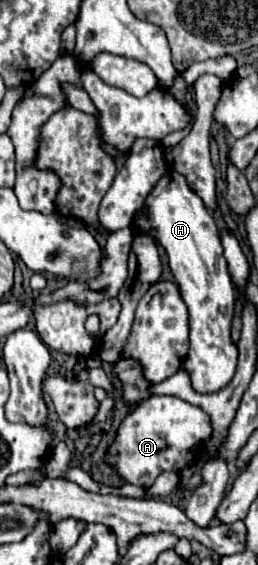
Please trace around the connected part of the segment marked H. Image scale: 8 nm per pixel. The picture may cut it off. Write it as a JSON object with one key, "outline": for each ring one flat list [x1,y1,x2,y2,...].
{"outline":[[170,170,158,180,158,184,146,196,144,208,146,210,136,212,134,228,150,234,158,244,164,246,170,258,170,270,180,284,184,302,188,304,192,332,190,352,182,368,190,374,192,388,198,394,218,392,232,380,238,362,238,348,230,338,236,290,222,254,218,226,204,202,176,170]]}

